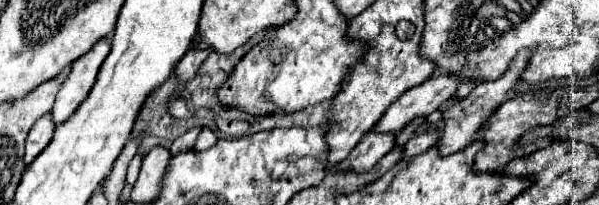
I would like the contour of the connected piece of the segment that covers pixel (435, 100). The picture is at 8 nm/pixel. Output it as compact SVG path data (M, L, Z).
M435 75L433 79L411 87L405 95L389 105L389 111L385 111L381 121L377 121L371 131L391 133L397 137L411 121L433 113L443 101L447 101L455 93L457 85L459 79L455 75Z

